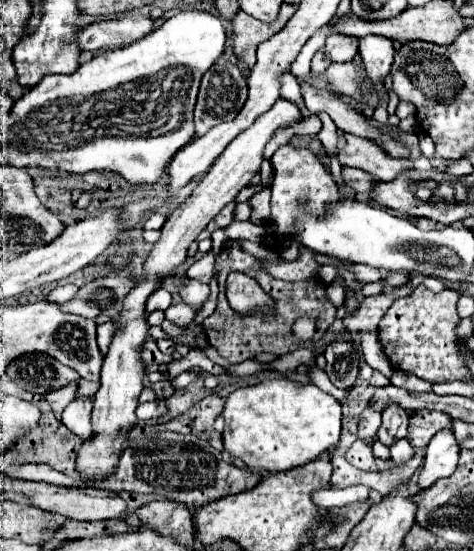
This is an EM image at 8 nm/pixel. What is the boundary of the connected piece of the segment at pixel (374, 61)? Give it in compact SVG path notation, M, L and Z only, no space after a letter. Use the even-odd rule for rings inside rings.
M366 35L360 39L360 57L364 63L366 73L376 81L376 89L380 95L380 107L374 111L374 119L382 125L387 125L392 131L402 132L398 126L392 126L388 123L388 91L384 89L384 77L388 75L392 61L394 61L394 43L386 37L378 35Z

